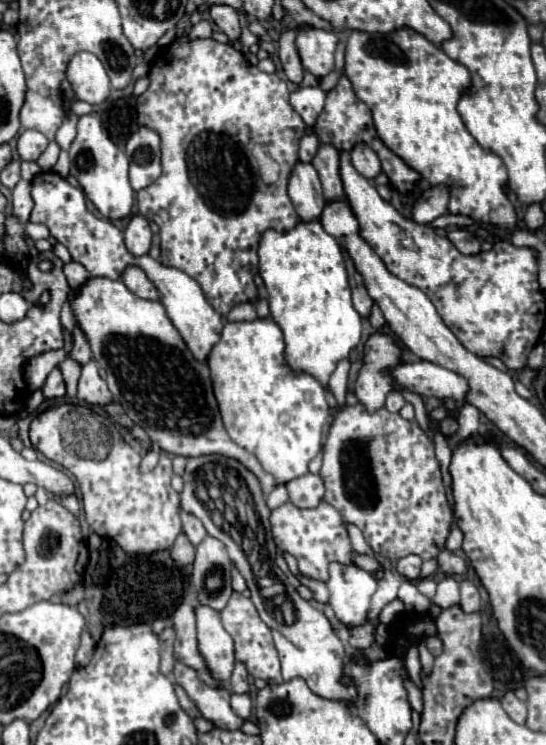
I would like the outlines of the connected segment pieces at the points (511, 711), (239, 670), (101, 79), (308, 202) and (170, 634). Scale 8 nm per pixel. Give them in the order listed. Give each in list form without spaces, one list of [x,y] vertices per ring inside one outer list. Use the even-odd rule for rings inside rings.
[[[506,692],[506,694],[504,694],[502,706],[504,706],[504,710],[508,712],[508,716],[510,716],[514,722],[524,724],[524,720],[526,720],[526,704],[524,704],[522,700],[518,700],[518,698],[514,696],[514,692]]]
[[[238,662],[236,668],[234,668],[234,672],[232,672],[230,688],[236,694],[246,694],[250,690],[250,686],[248,686],[248,672],[246,672],[246,668],[244,668],[242,662]]]
[[[78,52],[68,64],[68,80],[78,100],[102,104],[110,94],[110,78],[102,62],[90,52]]]
[[[298,162],[288,182],[288,196],[302,222],[318,220],[326,202],[320,186],[320,178],[312,164]]]
[[[166,628],[160,634],[160,656],[162,656],[160,672],[162,674],[170,674],[174,668],[174,640],[176,640],[176,634],[172,628]]]

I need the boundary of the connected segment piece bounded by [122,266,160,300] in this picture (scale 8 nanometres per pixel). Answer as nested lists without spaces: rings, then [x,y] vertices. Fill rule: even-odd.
[[[130,266],[130,268],[124,270],[122,282],[126,284],[126,288],[128,288],[132,294],[136,294],[136,296],[140,296],[140,298],[144,298],[144,300],[158,300],[158,298],[160,298],[160,294],[158,294],[158,290],[154,288],[154,284],[152,284],[152,282],[146,278],[146,274],[144,274],[140,268],[136,268],[136,266]]]

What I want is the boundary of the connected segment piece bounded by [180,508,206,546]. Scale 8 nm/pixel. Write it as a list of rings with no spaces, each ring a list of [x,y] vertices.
[[[180,508],[180,518],[182,518],[182,530],[184,530],[184,534],[190,538],[190,542],[192,542],[194,546],[198,546],[198,544],[202,542],[204,534],[206,534],[202,522],[200,522],[194,514],[184,512],[182,508]]]

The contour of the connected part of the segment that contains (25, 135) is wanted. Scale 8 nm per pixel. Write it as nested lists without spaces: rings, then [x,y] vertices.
[[[22,130],[16,148],[22,160],[34,162],[46,150],[46,146],[48,146],[48,138],[44,134],[40,134],[38,130]]]

